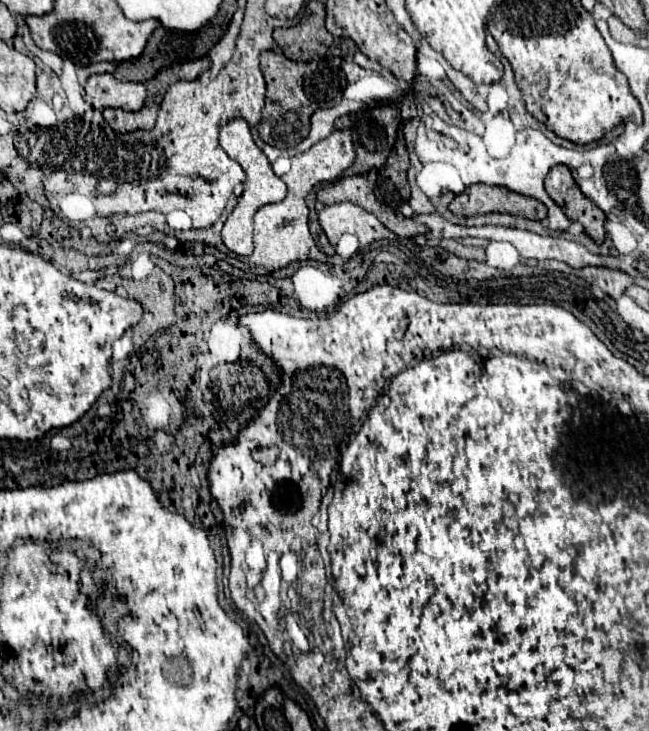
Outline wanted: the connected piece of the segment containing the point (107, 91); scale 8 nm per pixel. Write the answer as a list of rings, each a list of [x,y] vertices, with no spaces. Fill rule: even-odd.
[[[111,73],[90,76],[84,86],[95,109],[140,110],[146,100],[146,88],[140,82],[120,82]]]

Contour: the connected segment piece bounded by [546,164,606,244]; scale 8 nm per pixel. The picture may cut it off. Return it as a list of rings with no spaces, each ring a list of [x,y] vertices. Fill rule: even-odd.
[[[558,164],[548,172],[546,192],[564,210],[564,214],[570,220],[580,222],[584,226],[586,234],[590,234],[596,244],[604,242],[606,214],[598,206],[594,206],[594,202],[590,202],[590,198],[586,198],[582,194],[582,190],[578,188],[578,184],[572,176],[572,170],[568,166]]]

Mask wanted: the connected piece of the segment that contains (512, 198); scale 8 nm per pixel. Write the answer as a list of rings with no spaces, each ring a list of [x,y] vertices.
[[[472,184],[462,194],[458,194],[450,212],[456,216],[476,216],[488,212],[506,212],[514,216],[522,216],[528,220],[544,220],[546,206],[530,196],[522,196],[504,186],[488,186],[488,184]]]

